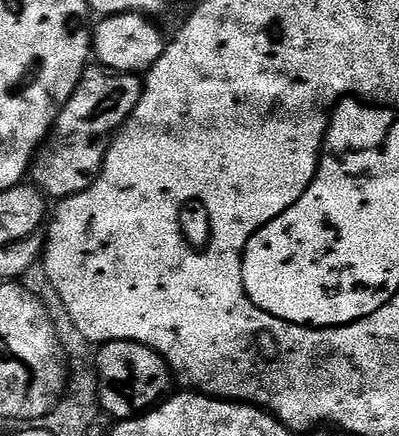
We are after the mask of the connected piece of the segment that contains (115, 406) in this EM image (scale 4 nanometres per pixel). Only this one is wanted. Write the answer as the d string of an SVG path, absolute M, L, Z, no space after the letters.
M105 342L96 350L96 383L100 389L101 411L113 420L127 420L139 418L165 401L173 389L174 379L167 360L149 346L137 342Z

